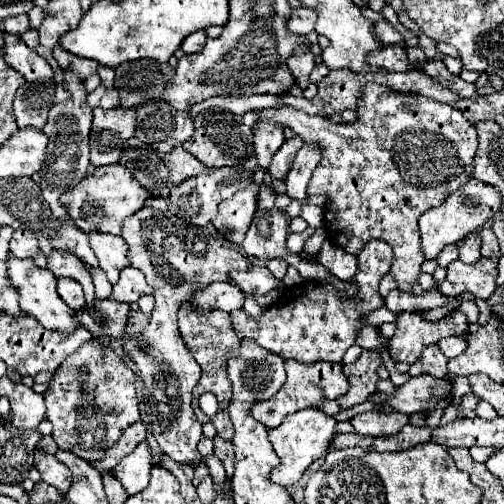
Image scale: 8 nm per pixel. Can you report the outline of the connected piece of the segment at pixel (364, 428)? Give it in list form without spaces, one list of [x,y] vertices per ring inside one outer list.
[[[367,411],[367,413],[361,413],[361,415],[351,417],[349,423],[361,435],[379,437],[379,435],[397,433],[409,421],[407,421],[405,415],[401,415],[397,411],[389,411],[389,413],[383,413],[383,411]]]

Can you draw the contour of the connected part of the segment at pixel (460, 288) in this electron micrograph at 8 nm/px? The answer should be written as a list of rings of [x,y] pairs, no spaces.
[[[495,255],[493,259],[485,259],[481,257],[479,261],[467,265],[463,261],[453,261],[449,267],[447,267],[447,277],[443,283],[439,283],[439,293],[445,295],[445,297],[457,297],[461,293],[473,293],[475,297],[479,299],[489,299],[489,295],[493,293],[495,289],[495,277],[497,277],[497,259],[499,255]]]

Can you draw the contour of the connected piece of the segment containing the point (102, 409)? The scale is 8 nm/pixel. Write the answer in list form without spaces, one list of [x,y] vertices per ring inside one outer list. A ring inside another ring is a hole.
[[[97,341],[83,343],[61,363],[45,393],[45,405],[47,419],[53,423],[53,439],[57,447],[75,453],[85,461],[103,461],[105,451],[141,417],[135,373],[111,347],[101,349]]]

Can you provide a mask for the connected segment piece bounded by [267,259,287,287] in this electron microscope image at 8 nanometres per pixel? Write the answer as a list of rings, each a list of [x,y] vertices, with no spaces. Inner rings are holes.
[[[271,259],[271,261],[267,263],[267,269],[273,273],[275,279],[280,281],[280,286],[285,287],[283,275],[285,275],[285,271],[287,271],[287,263],[283,263],[283,259]]]

